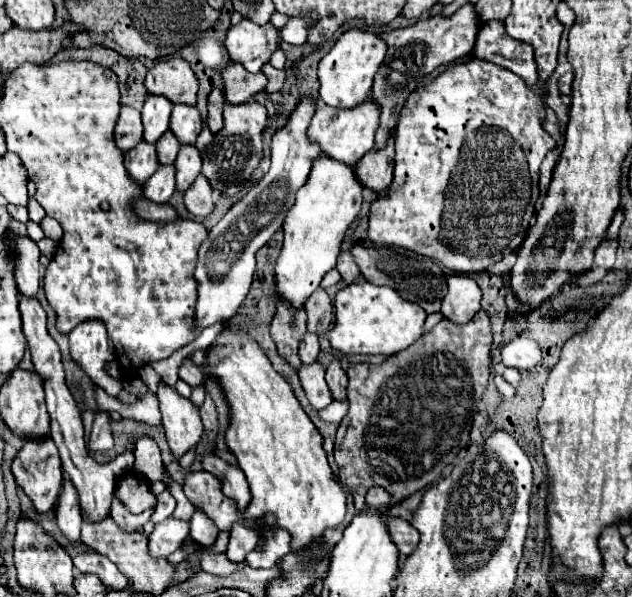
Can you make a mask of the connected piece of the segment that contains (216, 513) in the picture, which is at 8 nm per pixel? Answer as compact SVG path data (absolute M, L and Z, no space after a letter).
M188 471L184 475L184 493L216 521L220 531L230 531L232 523L240 519L236 503L222 495L220 477L208 471Z

